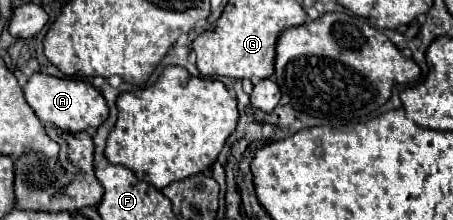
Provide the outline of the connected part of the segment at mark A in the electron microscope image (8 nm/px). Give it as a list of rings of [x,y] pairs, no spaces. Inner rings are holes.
[[[33,74],[23,86],[27,104],[35,110],[41,122],[51,122],[65,132],[97,130],[107,118],[109,108],[103,94],[89,82],[79,78],[55,78],[49,74]]]

